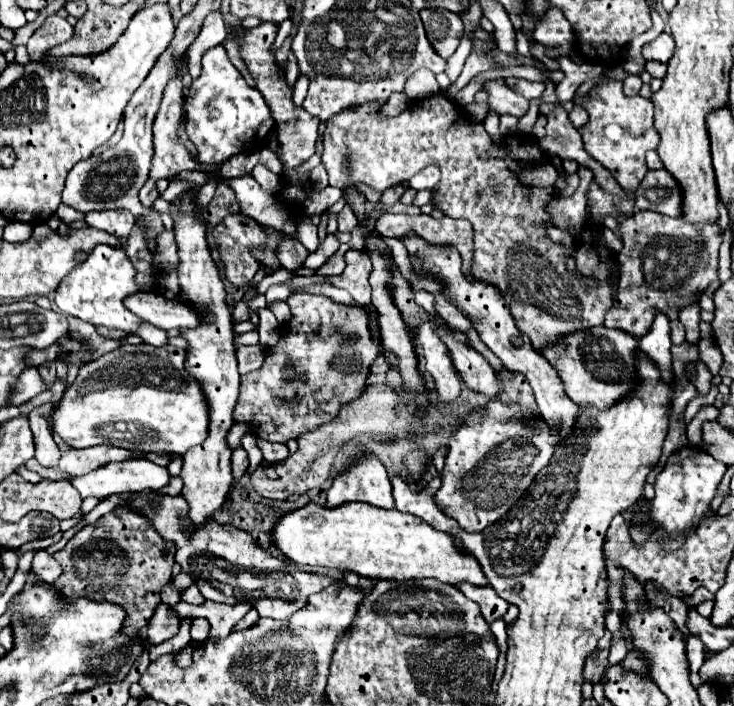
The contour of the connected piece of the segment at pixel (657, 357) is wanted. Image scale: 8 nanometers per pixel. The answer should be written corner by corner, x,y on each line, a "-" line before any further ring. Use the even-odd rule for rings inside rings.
658,313
650,331
640,341
640,351
646,353
660,369
664,379
672,379
672,357
670,357
670,321
664,313

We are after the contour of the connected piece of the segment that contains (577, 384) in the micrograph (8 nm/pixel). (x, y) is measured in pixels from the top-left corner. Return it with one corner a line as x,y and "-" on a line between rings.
598,325
586,331
574,331
574,335
566,335
562,343
546,347
542,355
558,371
558,377
566,387
566,395
574,403
592,405
604,411
610,409
618,399
622,399
628,391
636,387
634,383
636,347
638,347
636,339
632,335
626,335
626,331

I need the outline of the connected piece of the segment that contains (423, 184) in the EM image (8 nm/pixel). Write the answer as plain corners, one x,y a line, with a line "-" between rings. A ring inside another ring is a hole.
428,165
422,173
418,173
418,175
408,183
408,187
416,189
416,191
420,191
420,189
430,189
430,187
436,185
438,177
440,177
440,169
436,169
434,165

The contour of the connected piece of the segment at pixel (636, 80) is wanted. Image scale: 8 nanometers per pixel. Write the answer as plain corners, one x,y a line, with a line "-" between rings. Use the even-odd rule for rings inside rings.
628,76
623,81
623,92
626,96
638,95
643,85
639,76

